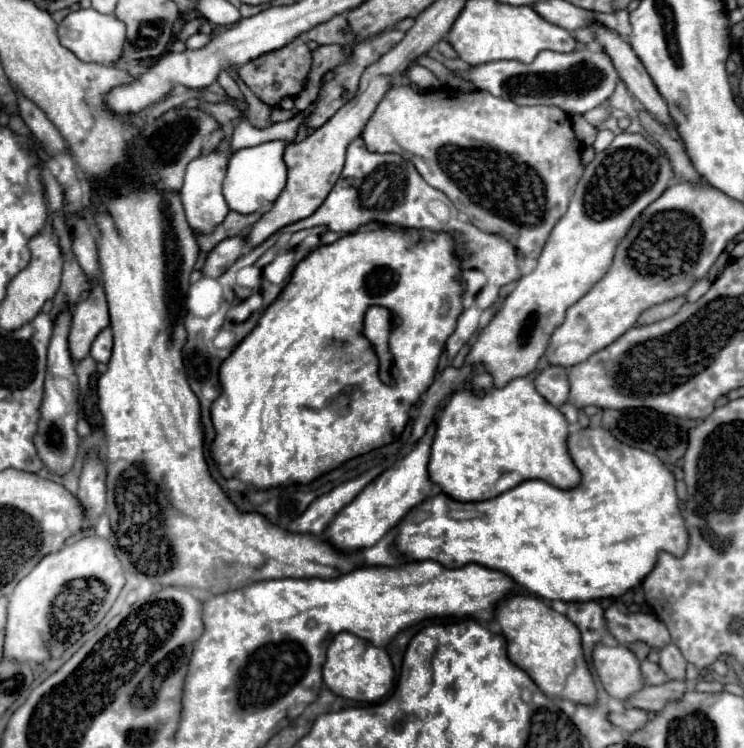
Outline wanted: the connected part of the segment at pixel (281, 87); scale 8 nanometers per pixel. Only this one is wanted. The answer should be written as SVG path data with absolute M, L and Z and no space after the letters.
M296 38L294 42L286 44L284 48L262 54L260 58L248 62L246 66L240 66L238 76L262 102L278 106L282 98L286 98L286 96L294 98L302 90L306 76L310 72L310 66L312 66L312 52L300 38Z

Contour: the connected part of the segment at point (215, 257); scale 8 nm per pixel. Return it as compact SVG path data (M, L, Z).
M238 234L238 236L232 236L232 238L226 238L222 240L210 254L208 254L208 260L206 260L206 266L204 266L204 276L210 276L210 278L218 278L222 276L246 250L246 236L244 234Z

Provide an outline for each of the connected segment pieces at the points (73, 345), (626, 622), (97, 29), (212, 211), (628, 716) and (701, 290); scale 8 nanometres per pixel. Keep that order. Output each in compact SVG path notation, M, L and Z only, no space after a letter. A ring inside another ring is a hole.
M94 286L88 300L80 300L72 310L72 324L68 334L68 348L74 362L88 356L94 338L110 326L108 304L102 286Z
M614 602L606 610L606 624L608 632L614 634L614 638L620 644L626 642L646 642L652 648L664 648L670 644L670 634L666 624L662 624L656 616L652 614L632 614L626 612L626 606L622 602Z
M94 8L88 10L76 10L70 12L60 24L58 24L58 38L60 44L68 50L72 50L80 60L84 62L96 62L96 64L114 64L120 58L122 44L126 36L126 26L114 16L114 14L100 14Z
M212 152L208 156L200 156L196 160L192 160L186 168L186 176L184 176L184 186L180 190L180 198L182 198L182 206L186 212L186 220L190 230L194 232L194 236L204 236L204 234L212 234L214 228L218 224L222 224L222 220L228 216L230 208L222 196L222 182L226 176L226 166L228 166L228 158L222 152Z
M626 708L624 714L610 714L610 720L616 726L620 726L624 732L636 732L638 728L646 726L646 720L650 720L650 714L636 708Z
M706 278L698 280L698 282L690 288L690 292L686 294L686 300L688 300L688 302L696 302L696 300L700 300L700 298L708 292L708 288L710 288L710 282L708 282Z

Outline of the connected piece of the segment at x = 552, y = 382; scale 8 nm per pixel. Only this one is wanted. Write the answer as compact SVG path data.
M546 366L536 378L536 388L552 406L560 408L570 398L570 382L566 380L566 368Z

